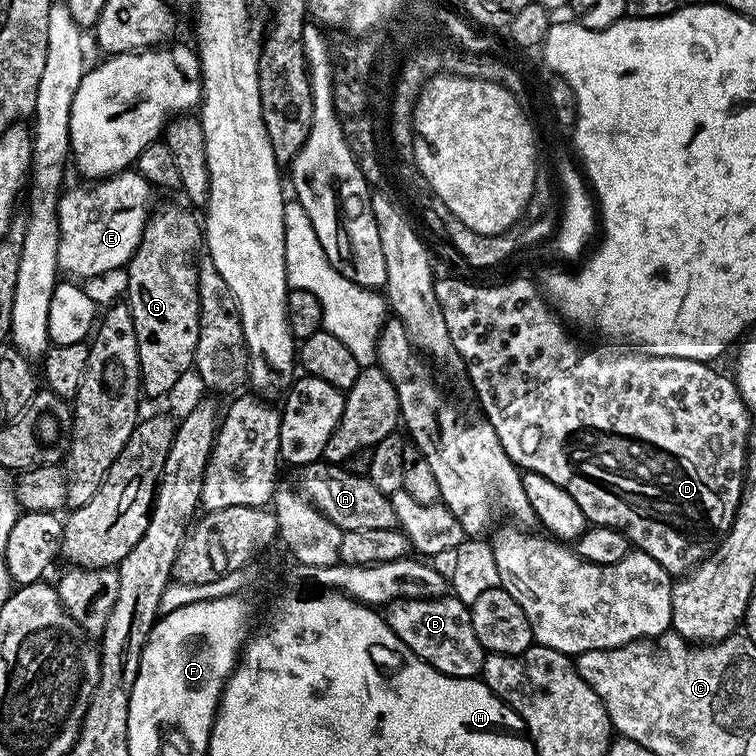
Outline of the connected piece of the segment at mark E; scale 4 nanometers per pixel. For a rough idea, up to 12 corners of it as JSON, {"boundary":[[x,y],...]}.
{"boundary":[[135,170],[67,189],[58,269],[123,269],[154,208]]}

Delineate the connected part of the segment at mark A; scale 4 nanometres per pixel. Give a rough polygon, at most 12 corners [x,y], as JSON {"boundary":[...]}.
{"boundary":[[305,464],[300,495],[342,531],[397,527],[392,497],[347,467]]}

